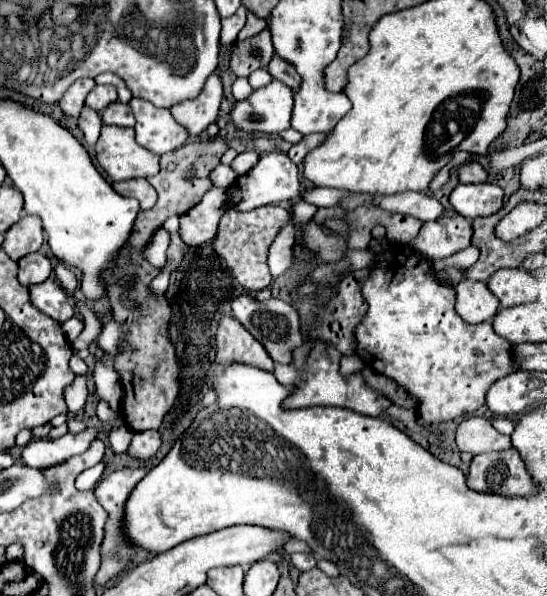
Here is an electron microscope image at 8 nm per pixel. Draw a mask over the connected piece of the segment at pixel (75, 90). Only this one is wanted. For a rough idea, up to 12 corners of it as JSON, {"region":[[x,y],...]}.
{"region":[[80,78],[66,90],[60,108],[78,118],[86,94],[96,84]]}

